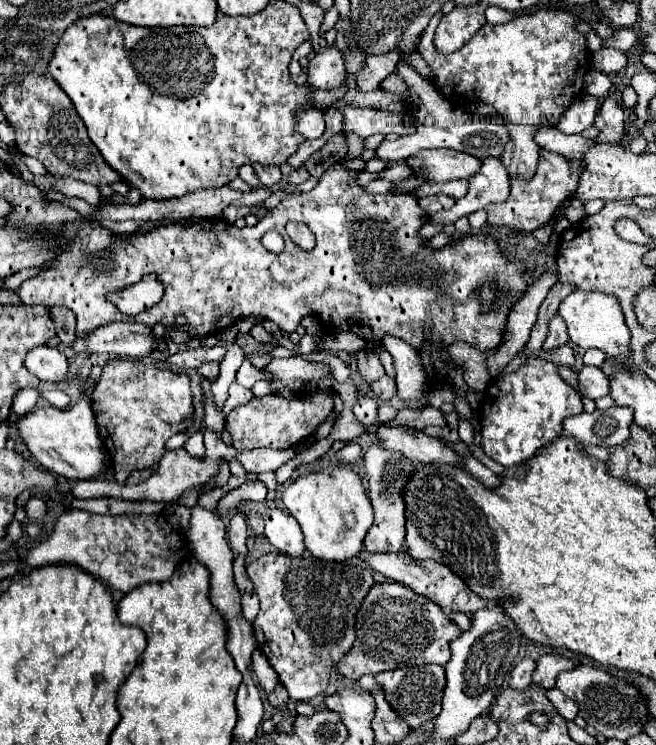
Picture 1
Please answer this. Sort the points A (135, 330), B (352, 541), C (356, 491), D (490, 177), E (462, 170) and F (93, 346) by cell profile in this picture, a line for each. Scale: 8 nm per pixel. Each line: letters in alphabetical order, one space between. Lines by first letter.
A F
B C
D
E

